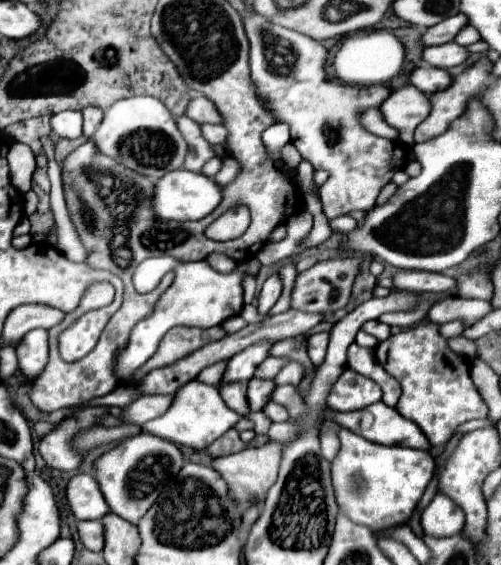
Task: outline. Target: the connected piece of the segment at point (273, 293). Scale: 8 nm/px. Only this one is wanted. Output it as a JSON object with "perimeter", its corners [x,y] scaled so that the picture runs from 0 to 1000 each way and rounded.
{"perimeter":[[[543,485],[523,506],[523,517],[519,517],[519,527],[515,527],[515,552],[535,556],[539,545],[559,527],[559,520],[563,520],[563,496],[559,496],[555,485]]]}

